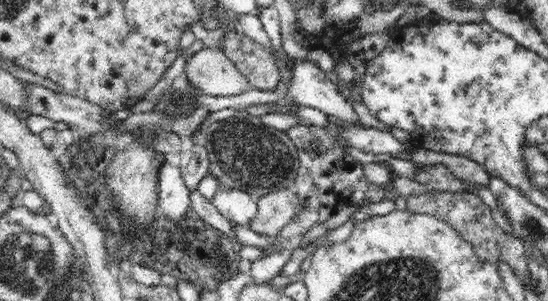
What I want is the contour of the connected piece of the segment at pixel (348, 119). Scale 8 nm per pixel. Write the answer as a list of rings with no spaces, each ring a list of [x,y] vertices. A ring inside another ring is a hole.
[[[292,61],[291,71],[291,87],[284,96],[288,104],[298,102],[302,107],[316,108],[328,117],[336,118],[344,125],[368,128],[362,124],[354,106],[348,102],[349,95],[340,92],[338,86],[330,81],[318,65]]]

